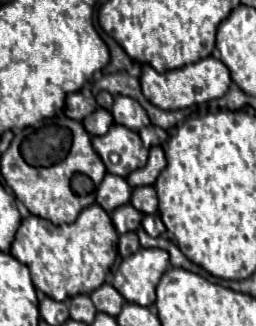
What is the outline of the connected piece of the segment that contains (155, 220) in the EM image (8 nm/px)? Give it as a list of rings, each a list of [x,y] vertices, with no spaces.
[[[158,214],[144,216],[142,228],[152,237],[161,236],[166,230],[165,225]]]

